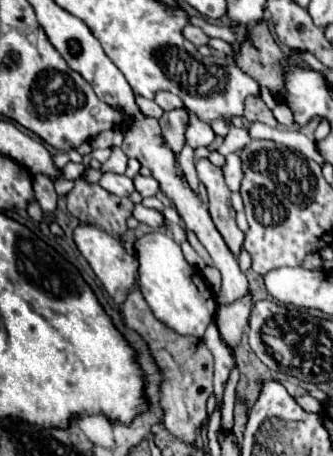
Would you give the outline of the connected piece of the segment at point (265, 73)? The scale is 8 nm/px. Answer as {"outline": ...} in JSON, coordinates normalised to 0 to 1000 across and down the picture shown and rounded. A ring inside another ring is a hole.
{"outline":[[[796,42],[784,50],[748,55],[748,77],[718,99],[712,143],[742,164],[760,164],[784,191],[850,208],[850,147],[844,147],[850,116],[820,90]]]}

